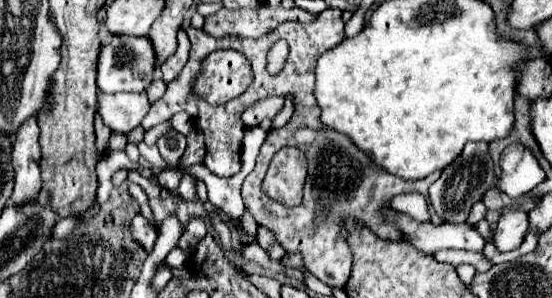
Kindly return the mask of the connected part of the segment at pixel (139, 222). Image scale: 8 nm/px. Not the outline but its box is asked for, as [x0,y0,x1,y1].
[129,214,157,254]

